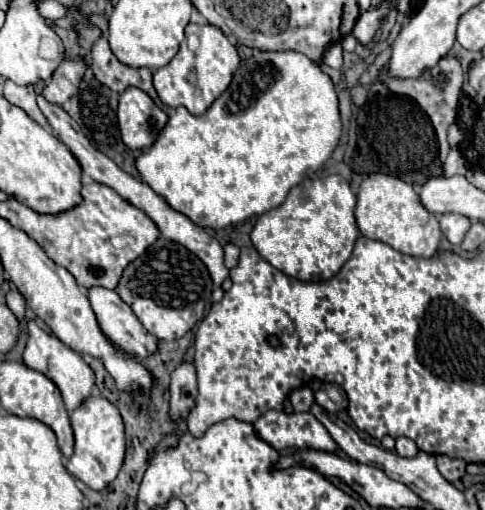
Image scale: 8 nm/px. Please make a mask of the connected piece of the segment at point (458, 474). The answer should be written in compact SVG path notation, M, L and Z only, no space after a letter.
M437 455L437 469L447 481L459 481L465 475L465 467L469 463L465 459L449 457L449 455Z

